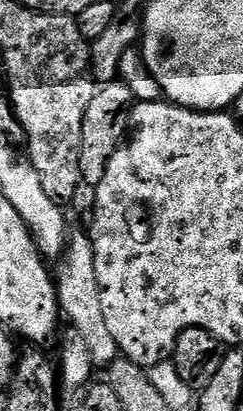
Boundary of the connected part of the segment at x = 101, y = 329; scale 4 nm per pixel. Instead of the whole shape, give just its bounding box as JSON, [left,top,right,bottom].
[56,233,118,368]

